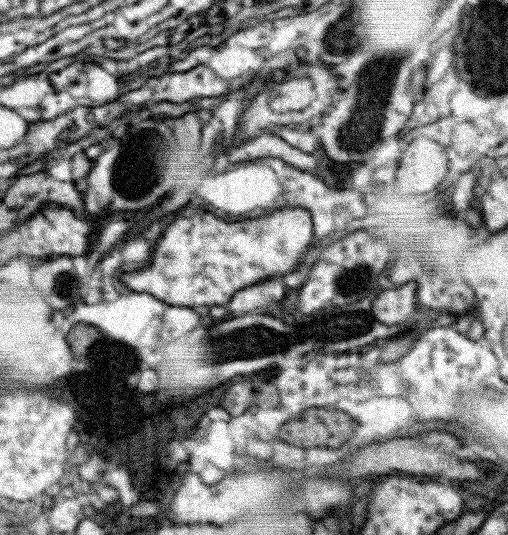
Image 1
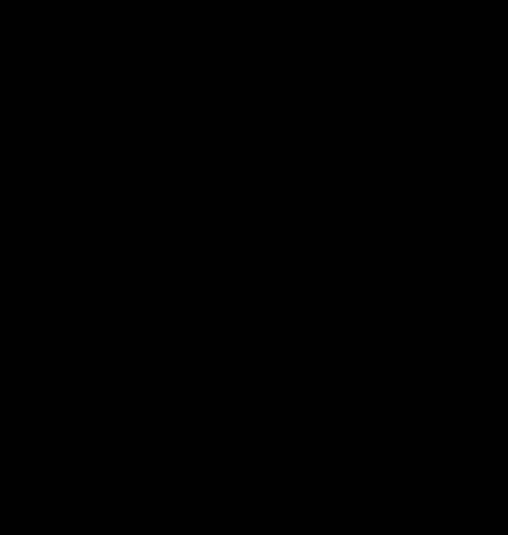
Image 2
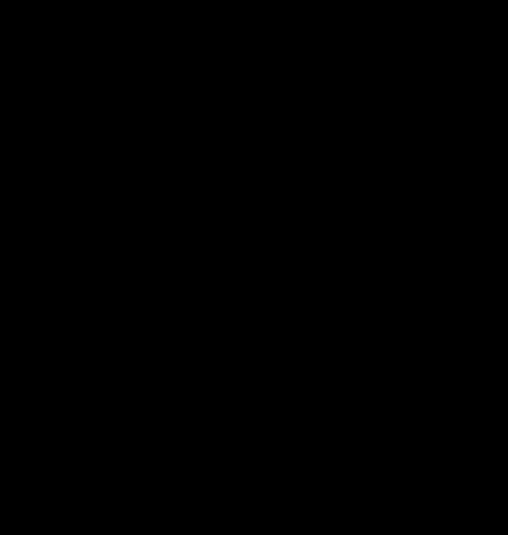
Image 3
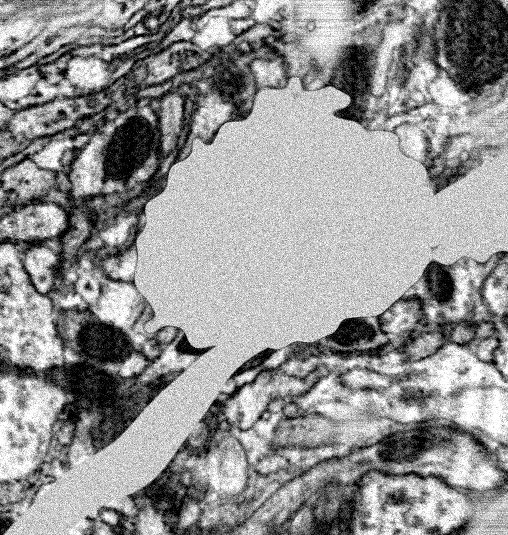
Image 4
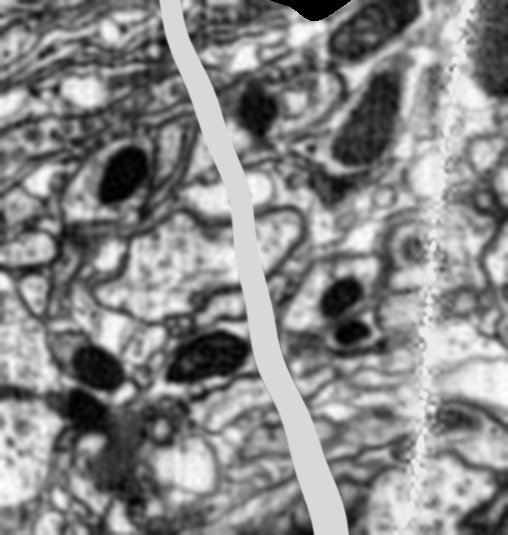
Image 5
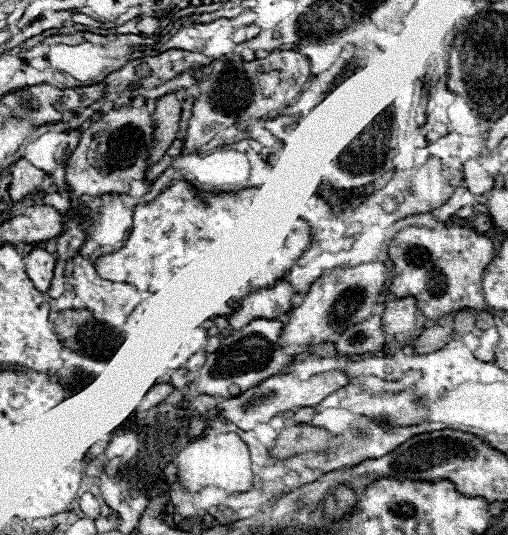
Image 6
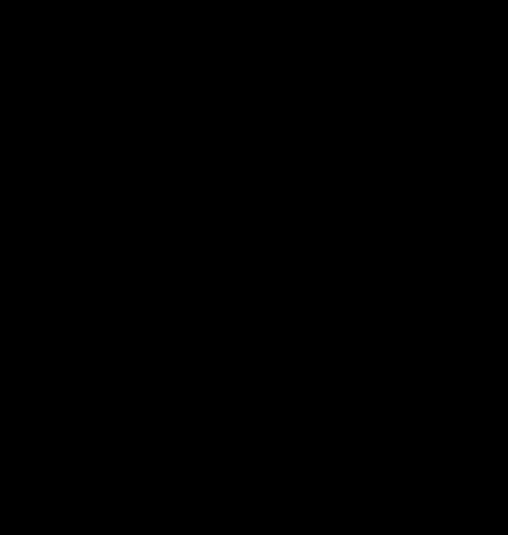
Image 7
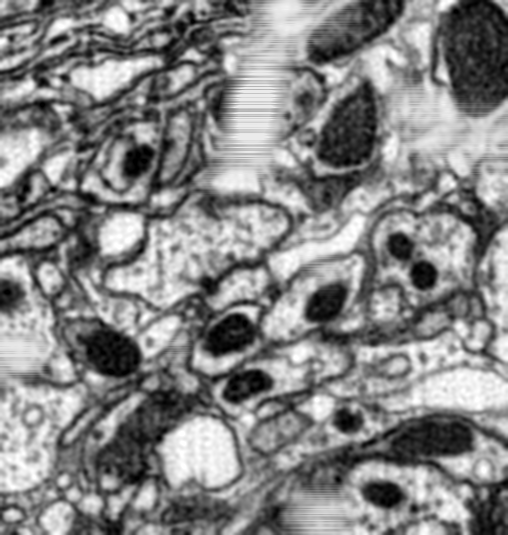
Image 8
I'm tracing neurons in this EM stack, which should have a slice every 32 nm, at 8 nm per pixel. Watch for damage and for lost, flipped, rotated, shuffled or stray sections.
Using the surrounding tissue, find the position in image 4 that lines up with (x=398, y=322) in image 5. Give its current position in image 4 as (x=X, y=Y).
(x=398, y=328)

